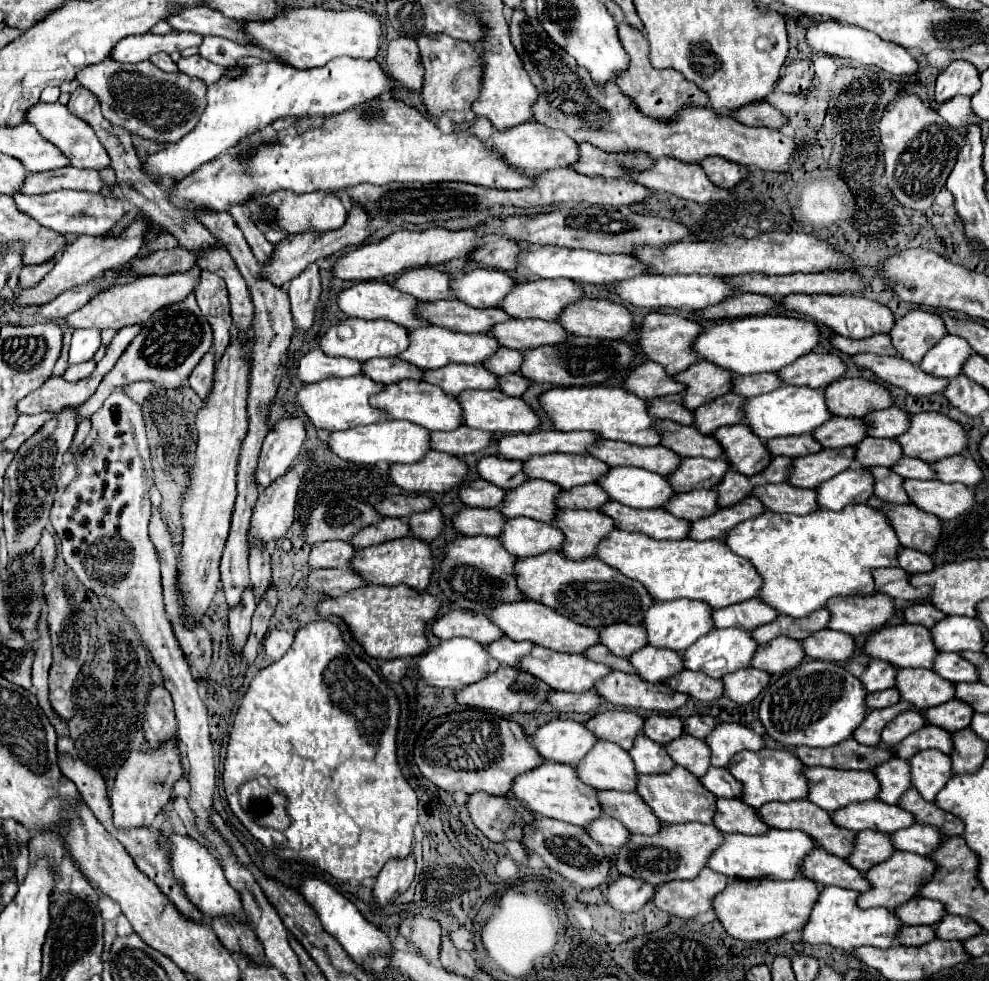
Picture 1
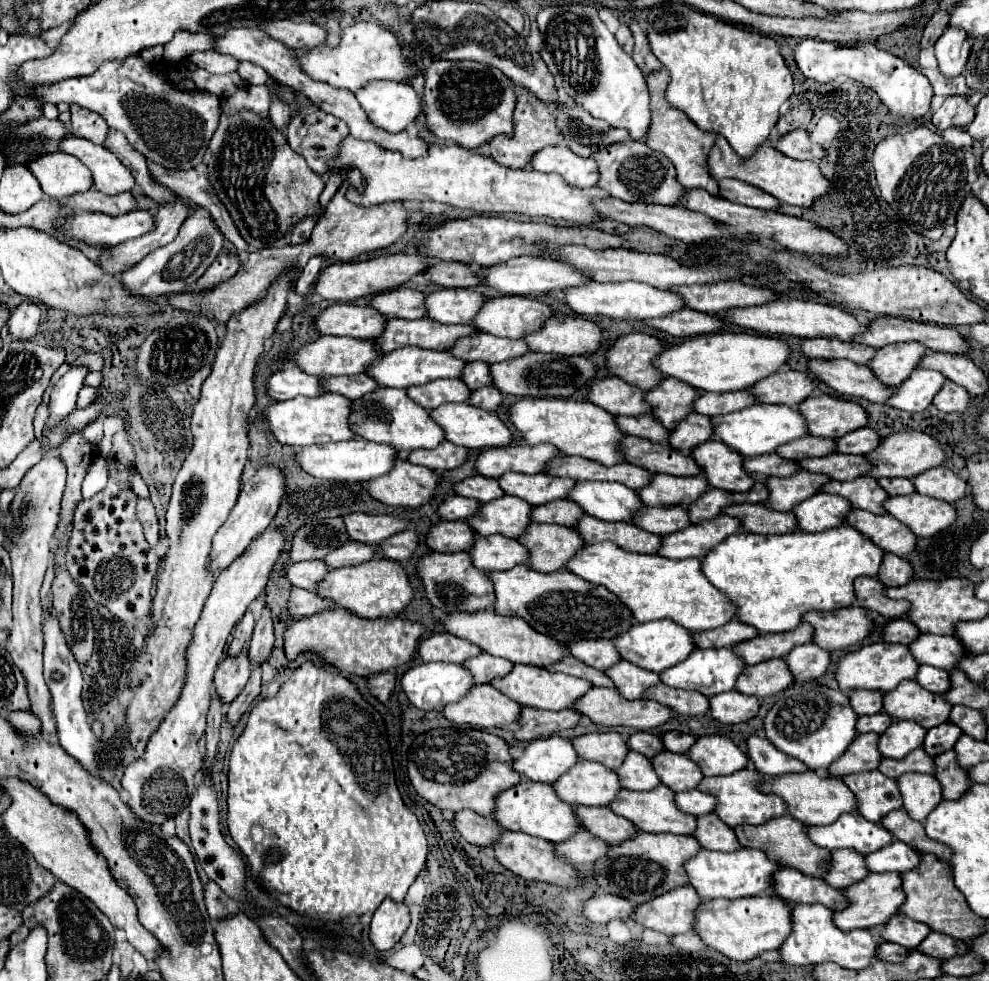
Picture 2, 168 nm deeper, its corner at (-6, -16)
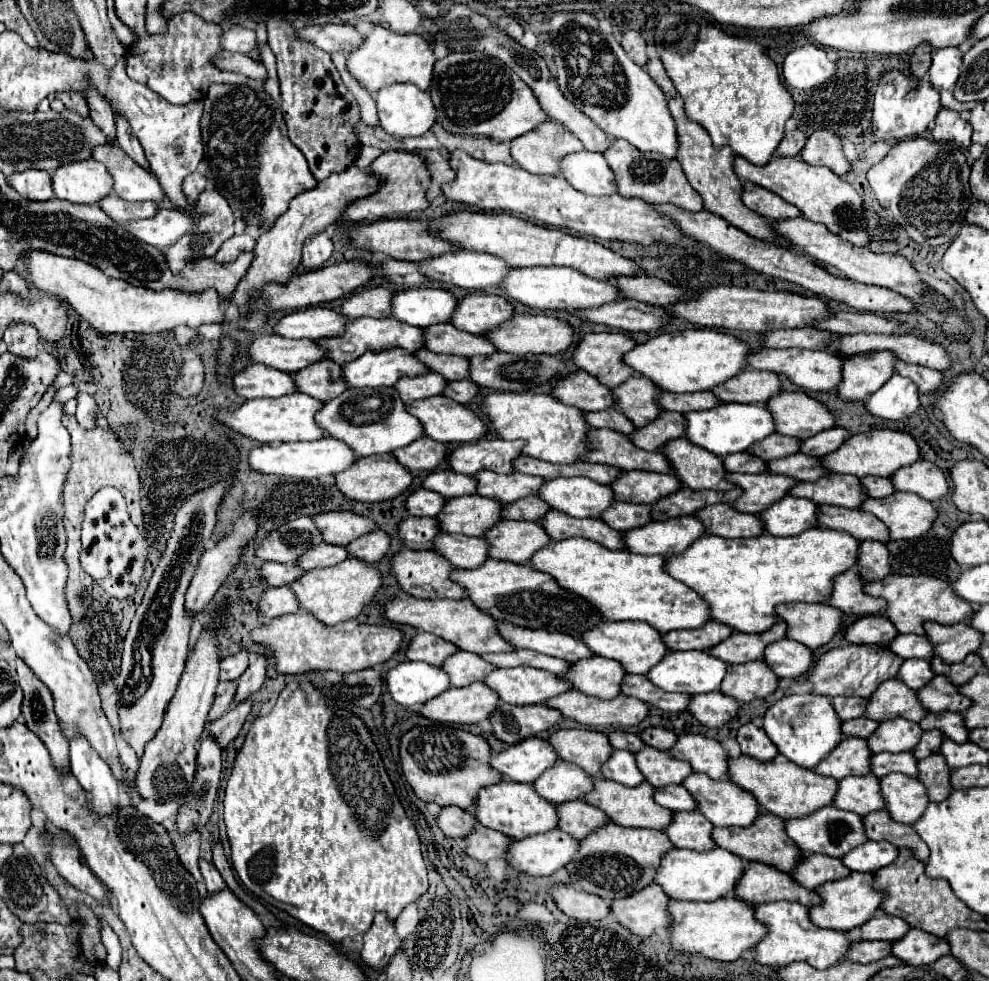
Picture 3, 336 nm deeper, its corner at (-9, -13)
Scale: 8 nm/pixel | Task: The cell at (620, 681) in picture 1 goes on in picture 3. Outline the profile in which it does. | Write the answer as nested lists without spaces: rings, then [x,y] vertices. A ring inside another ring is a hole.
[[[573,689],[557,697],[551,697],[545,703],[561,711],[563,717],[589,727],[607,727],[607,725],[631,727],[641,723],[649,711],[647,703],[627,695],[617,695],[615,699],[603,701],[597,697],[587,697]]]

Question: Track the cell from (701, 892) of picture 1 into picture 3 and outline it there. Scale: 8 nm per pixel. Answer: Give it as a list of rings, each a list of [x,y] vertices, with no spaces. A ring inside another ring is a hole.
[[[647,885],[639,893],[613,901],[609,905],[611,913],[617,917],[619,925],[629,929],[633,935],[649,937],[657,929],[667,929],[669,897],[657,885]]]

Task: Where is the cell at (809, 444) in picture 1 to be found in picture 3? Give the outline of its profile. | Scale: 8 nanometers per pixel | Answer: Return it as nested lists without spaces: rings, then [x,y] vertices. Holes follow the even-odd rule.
[[[733,453],[733,457],[725,457],[723,465],[729,473],[765,473],[767,463],[749,453]]]

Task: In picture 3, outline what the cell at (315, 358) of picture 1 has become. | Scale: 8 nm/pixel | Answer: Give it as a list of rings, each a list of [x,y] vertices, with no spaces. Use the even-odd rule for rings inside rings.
[[[253,363],[233,377],[233,389],[243,399],[281,397],[295,391],[293,377],[273,367]]]

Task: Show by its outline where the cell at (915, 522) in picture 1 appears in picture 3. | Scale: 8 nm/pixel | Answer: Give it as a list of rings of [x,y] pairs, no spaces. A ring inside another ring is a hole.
[[[823,505],[817,509],[817,523],[825,529],[837,529],[837,531],[847,531],[849,535],[857,537],[859,541],[873,539],[887,543],[887,527],[873,517],[871,513],[865,513],[861,509],[845,509],[845,507],[833,507],[833,505]]]

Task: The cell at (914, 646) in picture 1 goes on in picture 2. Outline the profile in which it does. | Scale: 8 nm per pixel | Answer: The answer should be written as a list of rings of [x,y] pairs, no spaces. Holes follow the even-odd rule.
[[[878,642],[868,644],[856,652],[850,652],[846,658],[838,662],[836,680],[840,684],[840,690],[846,688],[868,688],[868,690],[880,690],[890,692],[890,688],[896,688],[902,680],[914,680],[918,674],[920,664],[910,656],[910,648],[904,644],[890,644],[890,642]]]

